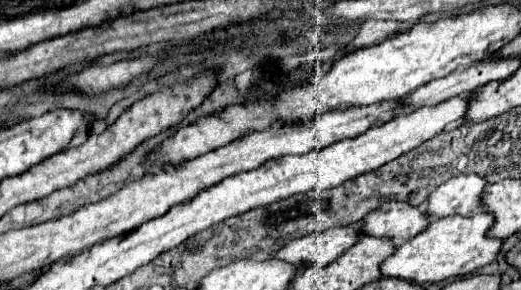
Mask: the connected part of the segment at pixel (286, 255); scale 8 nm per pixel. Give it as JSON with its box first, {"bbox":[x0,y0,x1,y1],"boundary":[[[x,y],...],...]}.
{"bbox":[275,226,365,268],"boundary":[[[335,226],[321,234],[307,234],[303,238],[291,240],[275,254],[275,258],[287,260],[299,268],[307,268],[311,264],[327,266],[363,236],[365,234],[359,230],[359,226]]]}

